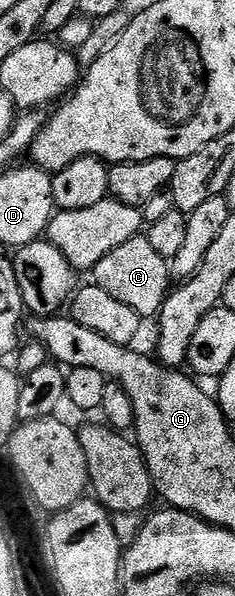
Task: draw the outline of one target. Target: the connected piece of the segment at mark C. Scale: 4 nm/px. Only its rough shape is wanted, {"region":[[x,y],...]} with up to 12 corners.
{"region":[[145,234],[93,267],[96,287],[156,317],[171,291],[169,262]]}

